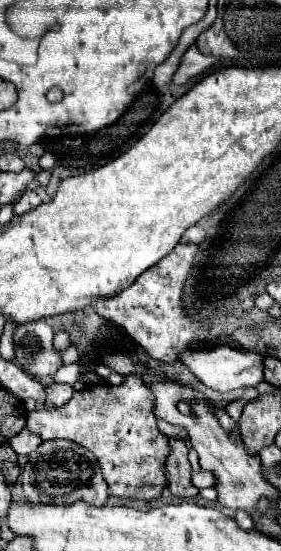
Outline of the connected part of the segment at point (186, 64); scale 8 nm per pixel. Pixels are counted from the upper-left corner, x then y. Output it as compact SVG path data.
M191 45L183 59L181 59L181 65L179 69L175 71L173 75L173 83L177 85L183 85L183 83L189 83L189 81L195 81L197 77L201 77L203 73L209 71L209 67L213 67L217 63L217 57L209 57L209 55L201 55L199 49L195 45Z

